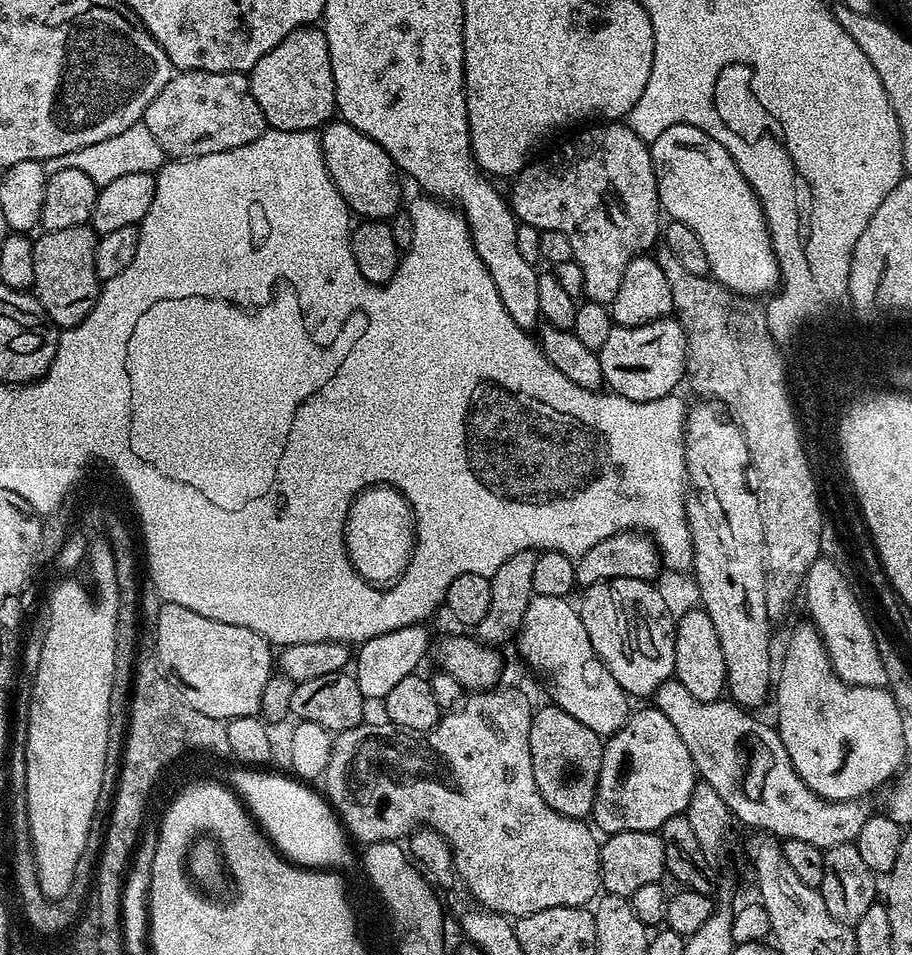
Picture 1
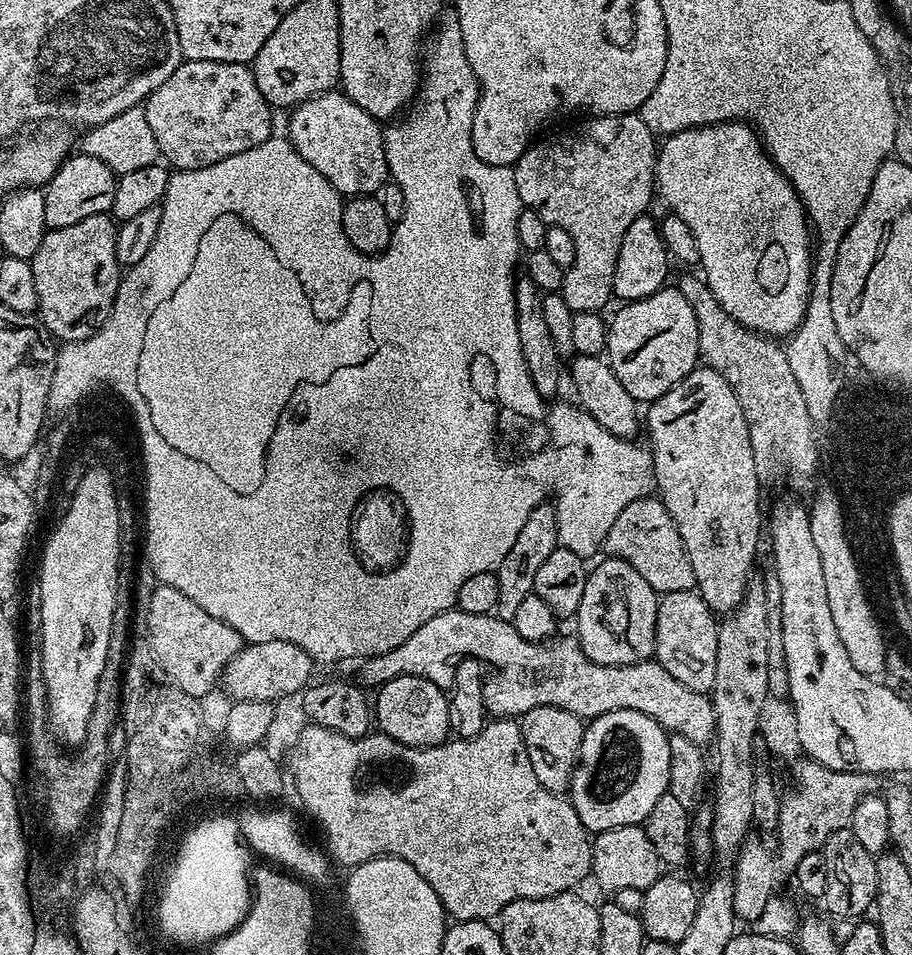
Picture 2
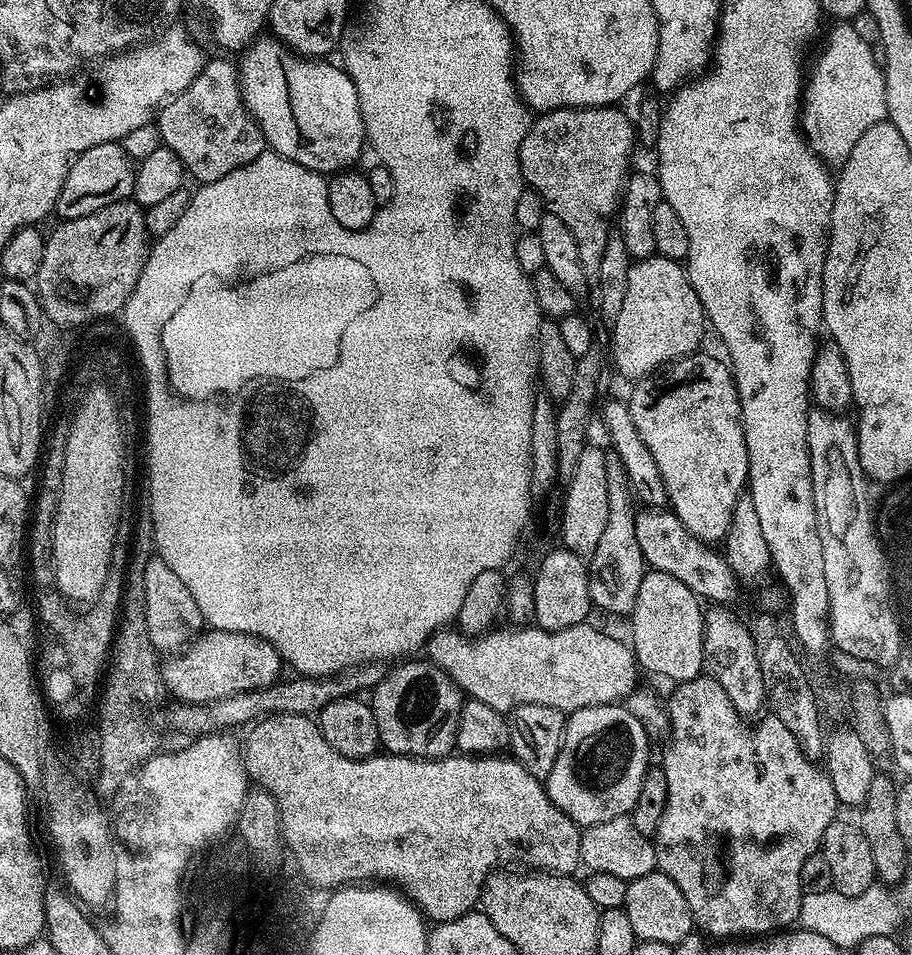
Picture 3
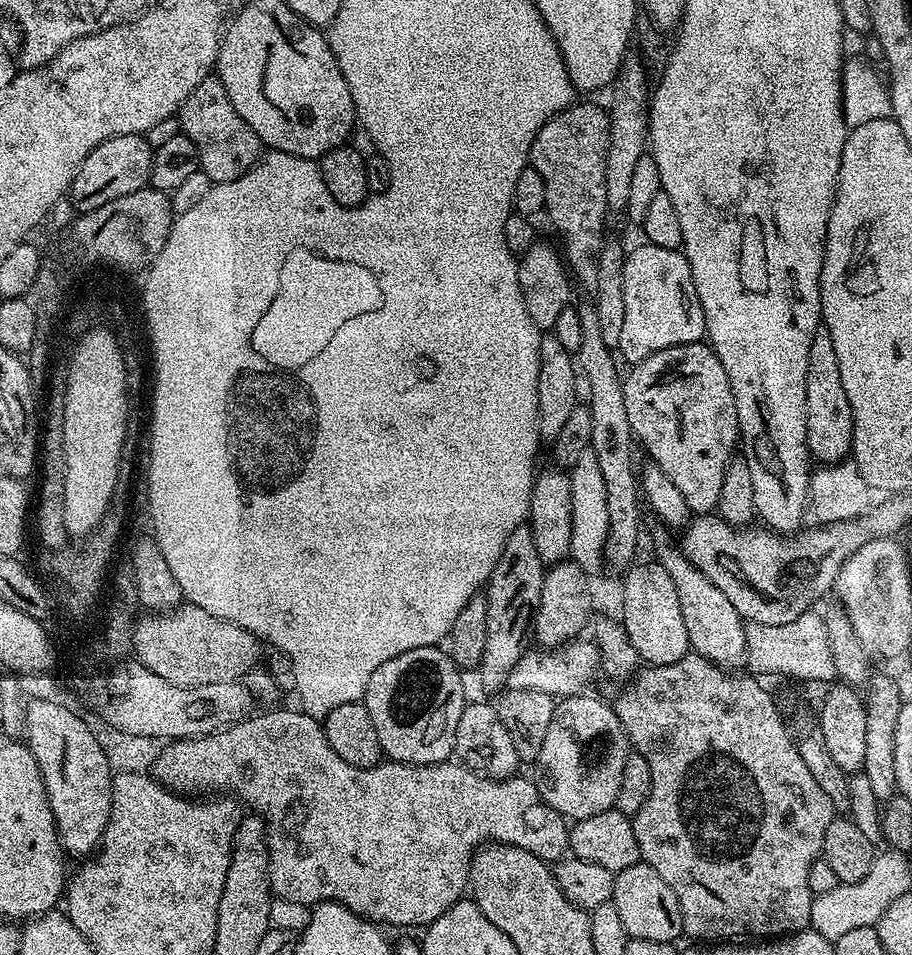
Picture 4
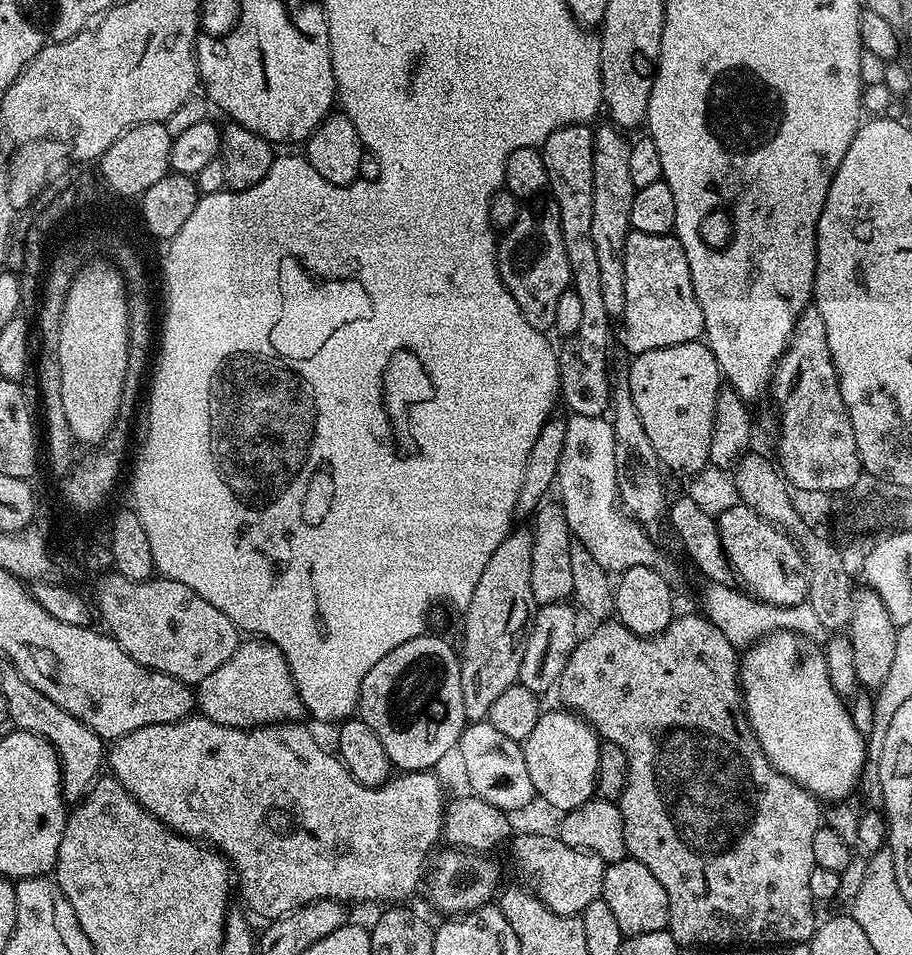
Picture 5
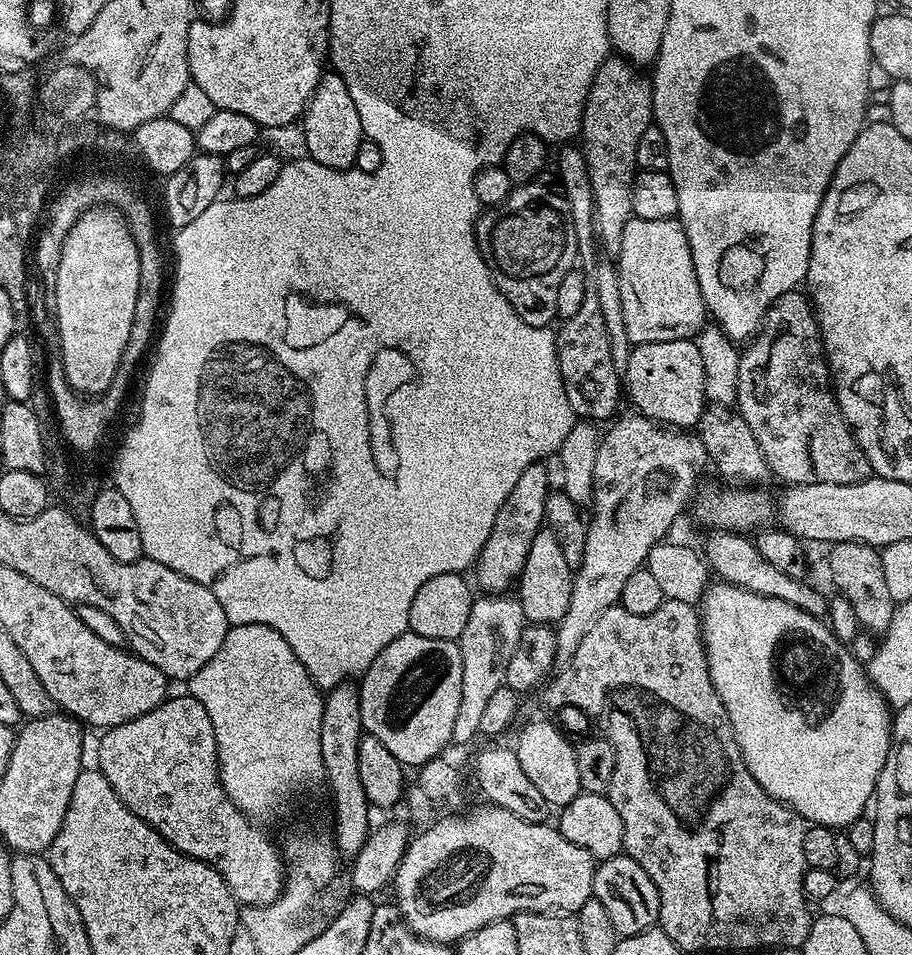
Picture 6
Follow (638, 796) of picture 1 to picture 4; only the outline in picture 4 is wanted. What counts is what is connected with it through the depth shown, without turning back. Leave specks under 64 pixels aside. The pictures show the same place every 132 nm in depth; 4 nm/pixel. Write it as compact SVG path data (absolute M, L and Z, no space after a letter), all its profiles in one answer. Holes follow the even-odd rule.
M593 694L565 696L557 703L554 718L550 718L550 730L546 730L546 739L538 757L538 765L544 771L544 777L538 780L540 797L548 807L558 815L575 822L590 818L590 814L602 814L615 805L618 798L618 786L622 786L622 766L630 751L628 736L624 732L615 707Z

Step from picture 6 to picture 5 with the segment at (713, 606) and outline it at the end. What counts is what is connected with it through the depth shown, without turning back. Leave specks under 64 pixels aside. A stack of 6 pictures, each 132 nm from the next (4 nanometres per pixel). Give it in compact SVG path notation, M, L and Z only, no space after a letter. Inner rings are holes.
M771 632L769 636L763 636L761 640L757 640L739 657L740 665L740 691L742 693L742 708L746 713L746 724L752 733L756 735L756 741L760 743L760 749L766 754L768 761L772 763L776 771L786 774L786 778L790 778L794 782L798 782L798 786L802 786L812 796L821 802L844 802L847 796L856 788L856 783L860 780L860 775L864 772L864 764L866 765L866 736L865 733L856 729L856 724L852 721L852 716L848 713L845 697L839 696L834 690L834 686L830 682L830 674L826 666L826 658L823 651L816 648L817 641L807 636L802 636L798 632Z

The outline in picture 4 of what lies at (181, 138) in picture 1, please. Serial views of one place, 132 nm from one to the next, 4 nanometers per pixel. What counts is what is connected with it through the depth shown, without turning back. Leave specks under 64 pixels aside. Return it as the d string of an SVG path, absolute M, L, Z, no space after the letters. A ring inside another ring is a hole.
M213 74L207 76L194 90L190 90L190 98L182 102L178 113L178 128L183 136L194 142L194 150L198 150L200 170L204 171L213 185L234 182L242 178L242 174L255 168L262 159L262 145L258 134L246 126L246 118L234 110L234 102L230 102L230 94L226 94L226 86L222 86L220 77Z

